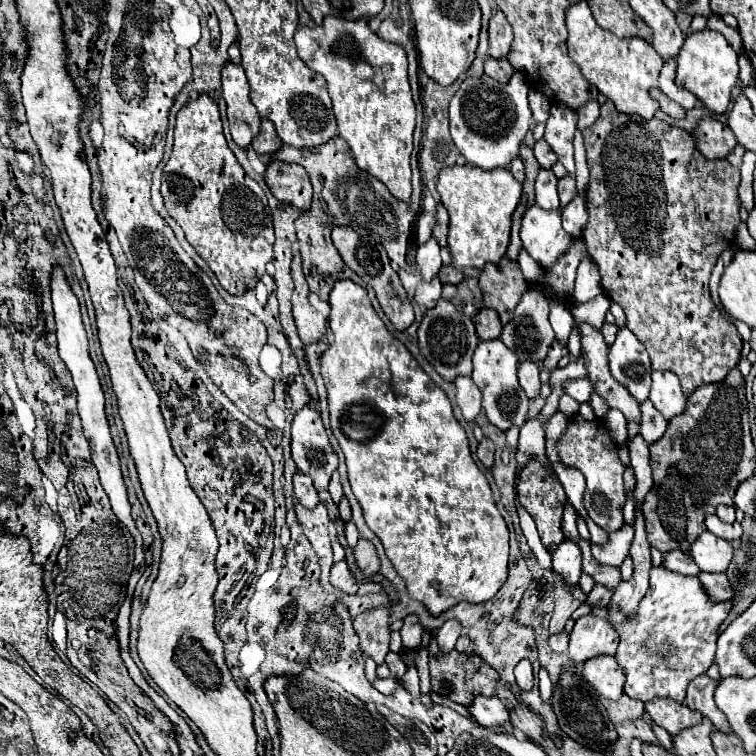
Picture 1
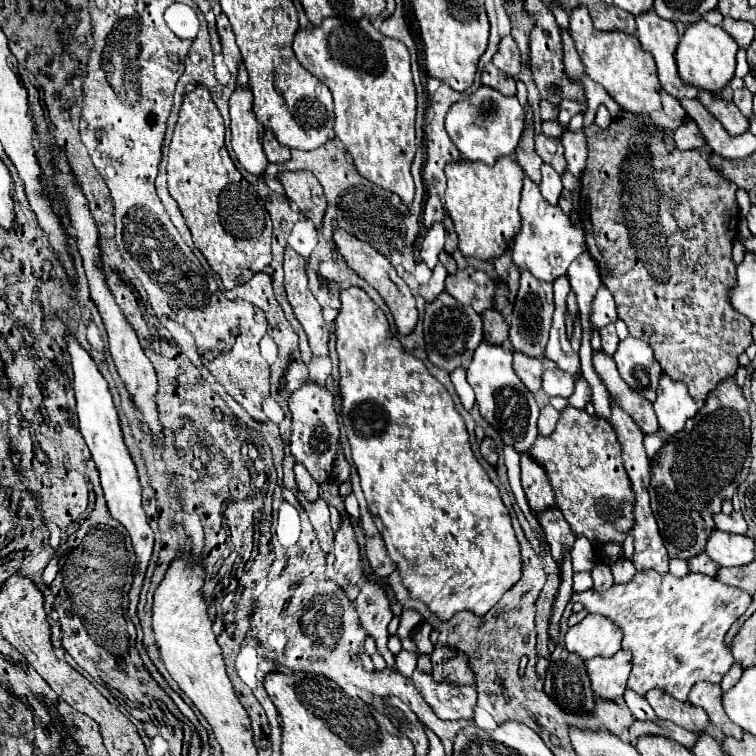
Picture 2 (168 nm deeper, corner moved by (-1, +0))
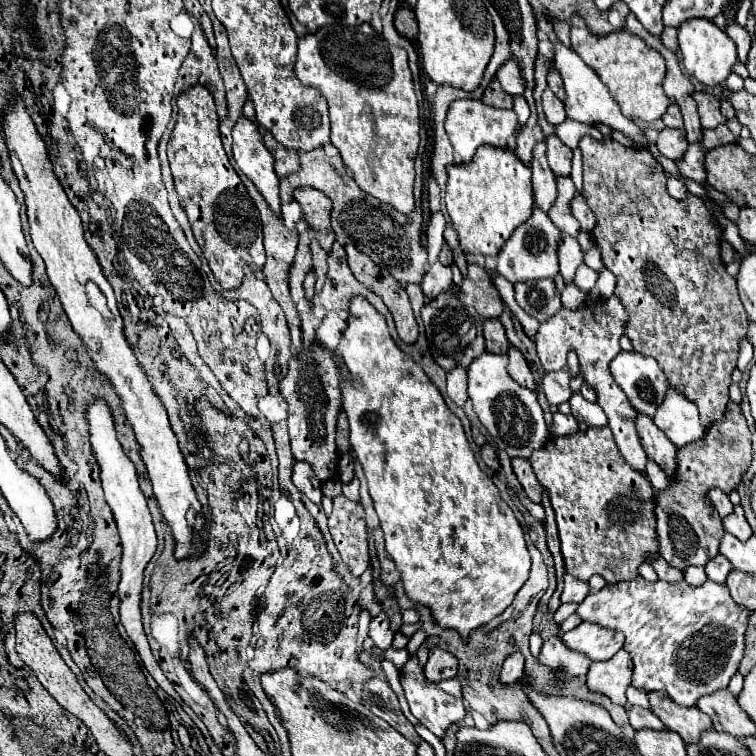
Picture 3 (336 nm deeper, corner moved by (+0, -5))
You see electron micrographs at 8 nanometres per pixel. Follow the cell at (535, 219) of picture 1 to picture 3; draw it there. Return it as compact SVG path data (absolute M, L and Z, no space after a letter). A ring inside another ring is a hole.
M534 206L534 212L528 222L516 228L516 232L510 236L506 248L500 250L496 270L500 276L504 276L510 282L520 282L520 280L540 280L540 278L550 278L560 272L558 266L558 246L560 246L560 236L562 232L554 226L554 222L548 218L544 210Z

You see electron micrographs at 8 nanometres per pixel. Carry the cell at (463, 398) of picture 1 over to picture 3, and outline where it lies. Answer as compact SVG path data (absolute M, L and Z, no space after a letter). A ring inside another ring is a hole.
M454 368L448 372L448 396L456 406L464 406L468 400L466 392L466 370L464 368Z

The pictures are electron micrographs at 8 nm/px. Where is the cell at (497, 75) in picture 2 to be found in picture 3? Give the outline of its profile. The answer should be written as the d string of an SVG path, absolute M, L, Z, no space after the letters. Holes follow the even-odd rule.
M492 80L486 86L482 102L488 106L496 106L496 108L512 108L512 96L508 96L508 92L504 92L504 88L500 86L498 80Z

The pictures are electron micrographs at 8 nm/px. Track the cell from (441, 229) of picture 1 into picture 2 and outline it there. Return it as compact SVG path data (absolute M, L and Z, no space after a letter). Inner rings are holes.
M449 215L443 217L443 225L445 225L445 233L447 233L447 239L445 239L445 251L449 255L453 255L457 251L457 233L453 229L453 221Z

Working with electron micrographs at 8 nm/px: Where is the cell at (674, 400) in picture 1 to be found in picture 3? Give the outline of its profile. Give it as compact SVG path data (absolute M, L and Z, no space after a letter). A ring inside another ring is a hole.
M668 388L664 402L656 410L654 424L672 440L674 446L696 442L704 436L706 426L700 422L698 408L676 388Z

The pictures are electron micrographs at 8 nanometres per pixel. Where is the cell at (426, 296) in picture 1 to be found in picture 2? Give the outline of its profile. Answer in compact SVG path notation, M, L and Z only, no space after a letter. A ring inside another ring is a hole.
M437 263L437 267L433 269L433 277L419 287L419 295L421 295L427 303L435 301L437 295L445 289L445 277L447 277L445 267L443 267L441 263Z

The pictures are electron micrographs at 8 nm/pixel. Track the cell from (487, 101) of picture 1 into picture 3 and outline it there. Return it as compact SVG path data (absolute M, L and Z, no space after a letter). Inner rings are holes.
M454 100L446 116L446 134L454 146L454 152L460 154L462 162L470 162L478 146L490 144L496 148L508 148L512 138L518 132L518 118L514 110L500 110L482 104L480 100Z

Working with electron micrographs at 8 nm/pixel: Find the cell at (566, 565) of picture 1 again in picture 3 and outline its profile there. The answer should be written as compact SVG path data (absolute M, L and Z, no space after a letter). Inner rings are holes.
M642 576L630 582L608 584L596 594L588 596L580 603L578 612L582 620L596 622L606 628L614 628L624 632L626 642L624 650L630 652L634 660L632 686L644 692L660 690L666 692L680 706L694 706L700 696L712 694L720 688L728 686L728 680L738 670L738 662L744 652L744 630L748 626L750 612L748 608L736 604L726 588L726 584L716 584L706 580L702 586L690 586L686 580L680 582L648 582ZM704 630L716 630L718 636L696 636Z

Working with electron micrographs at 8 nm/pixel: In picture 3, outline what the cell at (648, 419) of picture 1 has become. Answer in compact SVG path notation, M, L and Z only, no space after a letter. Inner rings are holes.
M648 460L646 472L648 472L648 480L652 482L654 490L664 490L664 488L668 488L668 476L664 474L664 470L662 470L656 462Z

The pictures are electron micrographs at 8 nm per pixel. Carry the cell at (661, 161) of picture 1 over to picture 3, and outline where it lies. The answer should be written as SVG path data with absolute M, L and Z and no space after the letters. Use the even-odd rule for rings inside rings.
M584 136L580 140L580 150L584 162L582 196L596 216L592 242L600 250L604 266L616 276L614 294L628 312L624 334L632 340L636 352L658 360L670 386L680 390L698 406L704 424L720 420L730 400L728 388L732 384L740 340L746 338L748 332L748 318L738 298L736 278L726 274L720 256L722 226L718 216L722 216L722 208L712 202L712 212L700 196L690 192L684 200L672 198L666 190L666 170L646 148L628 148L614 140L604 142ZM668 284L676 284L676 292L672 292L672 296L664 292Z

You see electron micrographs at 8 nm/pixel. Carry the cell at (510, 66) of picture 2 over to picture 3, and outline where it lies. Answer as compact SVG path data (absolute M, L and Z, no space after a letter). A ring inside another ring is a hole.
M508 60L504 66L498 68L496 72L496 80L502 84L502 88L510 94L510 96L520 96L524 92L524 80L520 76L520 68L516 64L516 60Z

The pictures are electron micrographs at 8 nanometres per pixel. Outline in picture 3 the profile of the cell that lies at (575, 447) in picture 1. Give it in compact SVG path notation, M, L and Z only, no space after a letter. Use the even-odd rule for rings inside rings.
M610 428L550 438L544 448L532 452L530 464L556 512L566 572L580 580L600 574L610 584L636 578L644 554L658 552L654 490L648 478L636 476L620 460Z

